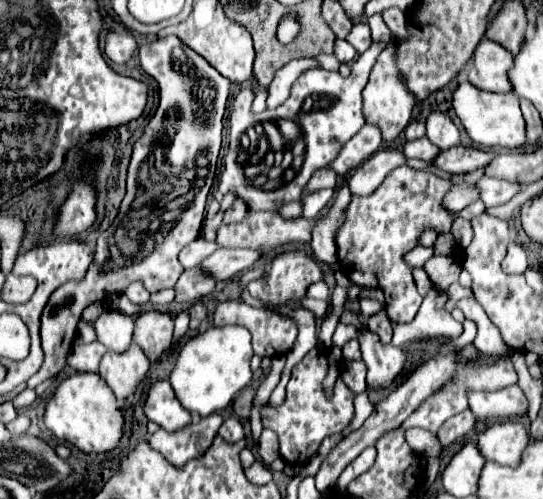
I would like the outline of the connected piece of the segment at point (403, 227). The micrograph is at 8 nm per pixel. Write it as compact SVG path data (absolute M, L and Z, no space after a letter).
M401 166L389 172L383 184L369 196L351 196L345 210L345 224L335 232L337 260L349 280L363 288L381 288L387 298L387 314L391 322L411 322L421 306L421 294L413 280L413 268L405 264L405 252L411 252L419 244L419 236L425 230L449 232L457 218L473 220L485 212L485 204L479 200L457 214L443 208L443 196L451 190L451 182L431 172Z

